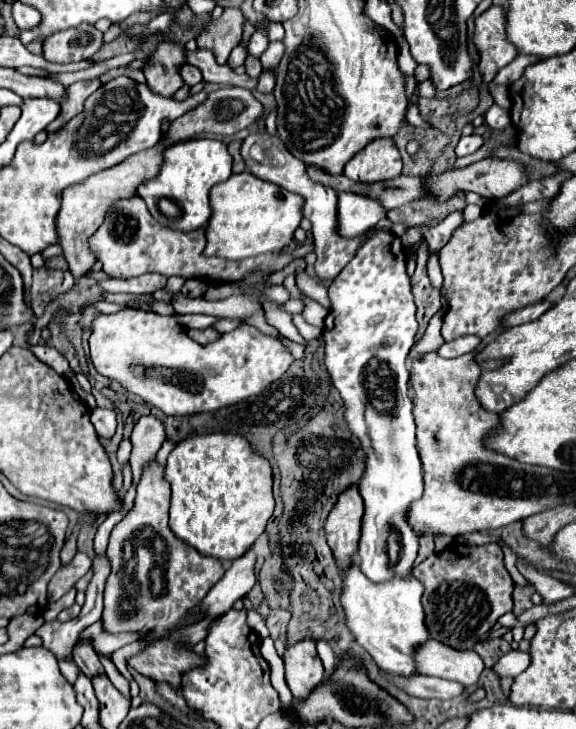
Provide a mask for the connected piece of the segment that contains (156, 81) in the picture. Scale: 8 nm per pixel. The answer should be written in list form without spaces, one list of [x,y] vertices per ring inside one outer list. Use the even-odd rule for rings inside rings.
[[[160,42],[156,46],[156,50],[148,56],[148,64],[144,66],[144,76],[148,86],[162,96],[174,96],[174,92],[184,84],[182,76],[180,76],[180,68],[186,64],[186,48],[176,44],[176,42]]]

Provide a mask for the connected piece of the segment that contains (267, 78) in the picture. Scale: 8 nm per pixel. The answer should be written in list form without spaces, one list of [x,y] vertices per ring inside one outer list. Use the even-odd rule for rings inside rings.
[[[262,72],[260,82],[258,82],[258,92],[260,94],[270,94],[274,90],[274,74],[272,72]]]

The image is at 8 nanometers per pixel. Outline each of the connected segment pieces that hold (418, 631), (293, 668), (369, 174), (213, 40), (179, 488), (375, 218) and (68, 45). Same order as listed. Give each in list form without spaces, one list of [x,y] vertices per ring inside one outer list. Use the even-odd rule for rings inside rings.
[[[358,562],[342,574],[342,606],[346,610],[348,628],[364,646],[376,664],[392,676],[410,678],[420,674],[416,668],[414,652],[420,644],[430,640],[428,626],[424,622],[424,610],[420,604],[422,584],[414,576],[410,580],[392,580],[390,584],[374,584],[358,572]]]
[[[304,638],[288,646],[282,658],[286,666],[286,684],[290,686],[296,700],[304,700],[324,676],[324,666],[316,652],[316,640]]]
[[[376,138],[356,152],[344,166],[344,176],[354,182],[392,180],[402,172],[402,158],[392,138]]]
[[[226,8],[218,20],[208,22],[206,28],[198,34],[196,38],[198,48],[206,48],[214,52],[216,62],[224,66],[228,62],[230,50],[238,46],[242,40],[242,22],[244,22],[244,16],[240,10]]]
[[[194,434],[168,456],[166,478],[172,486],[170,528],[204,556],[240,558],[264,532],[274,512],[272,466],[240,434]]]
[[[340,192],[338,194],[338,226],[342,236],[358,236],[374,228],[382,218],[386,218],[386,208],[378,200],[362,194]]]
[[[80,24],[78,28],[68,28],[56,32],[44,42],[44,58],[58,64],[80,62],[92,58],[104,44],[104,34],[96,30],[94,24]]]

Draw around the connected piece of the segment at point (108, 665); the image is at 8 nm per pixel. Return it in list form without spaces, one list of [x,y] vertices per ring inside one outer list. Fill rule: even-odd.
[[[98,654],[98,658],[101,664],[104,666],[106,670],[106,675],[111,681],[111,683],[129,700],[131,699],[130,696],[130,688],[129,688],[129,681],[127,681],[116,669],[114,663],[111,659],[104,658]]]

